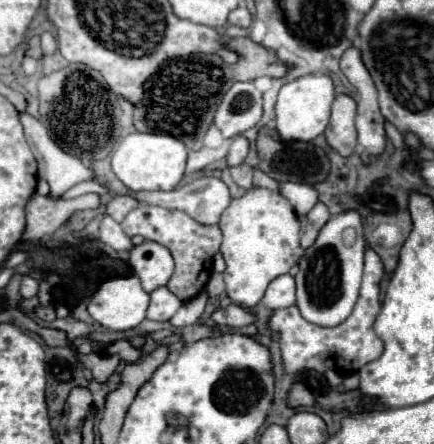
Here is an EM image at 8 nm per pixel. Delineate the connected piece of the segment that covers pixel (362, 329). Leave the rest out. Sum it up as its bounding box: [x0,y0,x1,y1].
[267,248,383,376]

